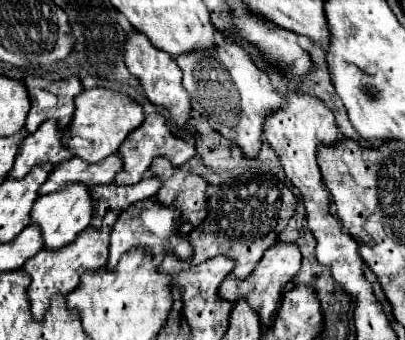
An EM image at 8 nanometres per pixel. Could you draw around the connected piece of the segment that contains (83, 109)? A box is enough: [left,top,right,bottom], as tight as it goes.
[63,88,143,162]

